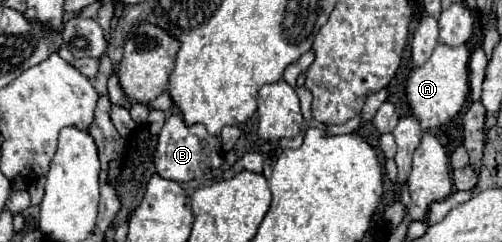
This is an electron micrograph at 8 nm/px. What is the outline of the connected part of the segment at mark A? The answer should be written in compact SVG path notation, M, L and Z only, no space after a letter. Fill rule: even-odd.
M440 43L434 49L432 57L424 65L414 67L408 73L406 103L410 107L410 115L420 121L422 131L442 127L444 123L454 119L458 115L458 111L462 109L462 105L468 97L468 91L470 91L470 87L468 87L468 57L470 57L470 49L466 45L460 45L454 49L454 47L446 47Z

